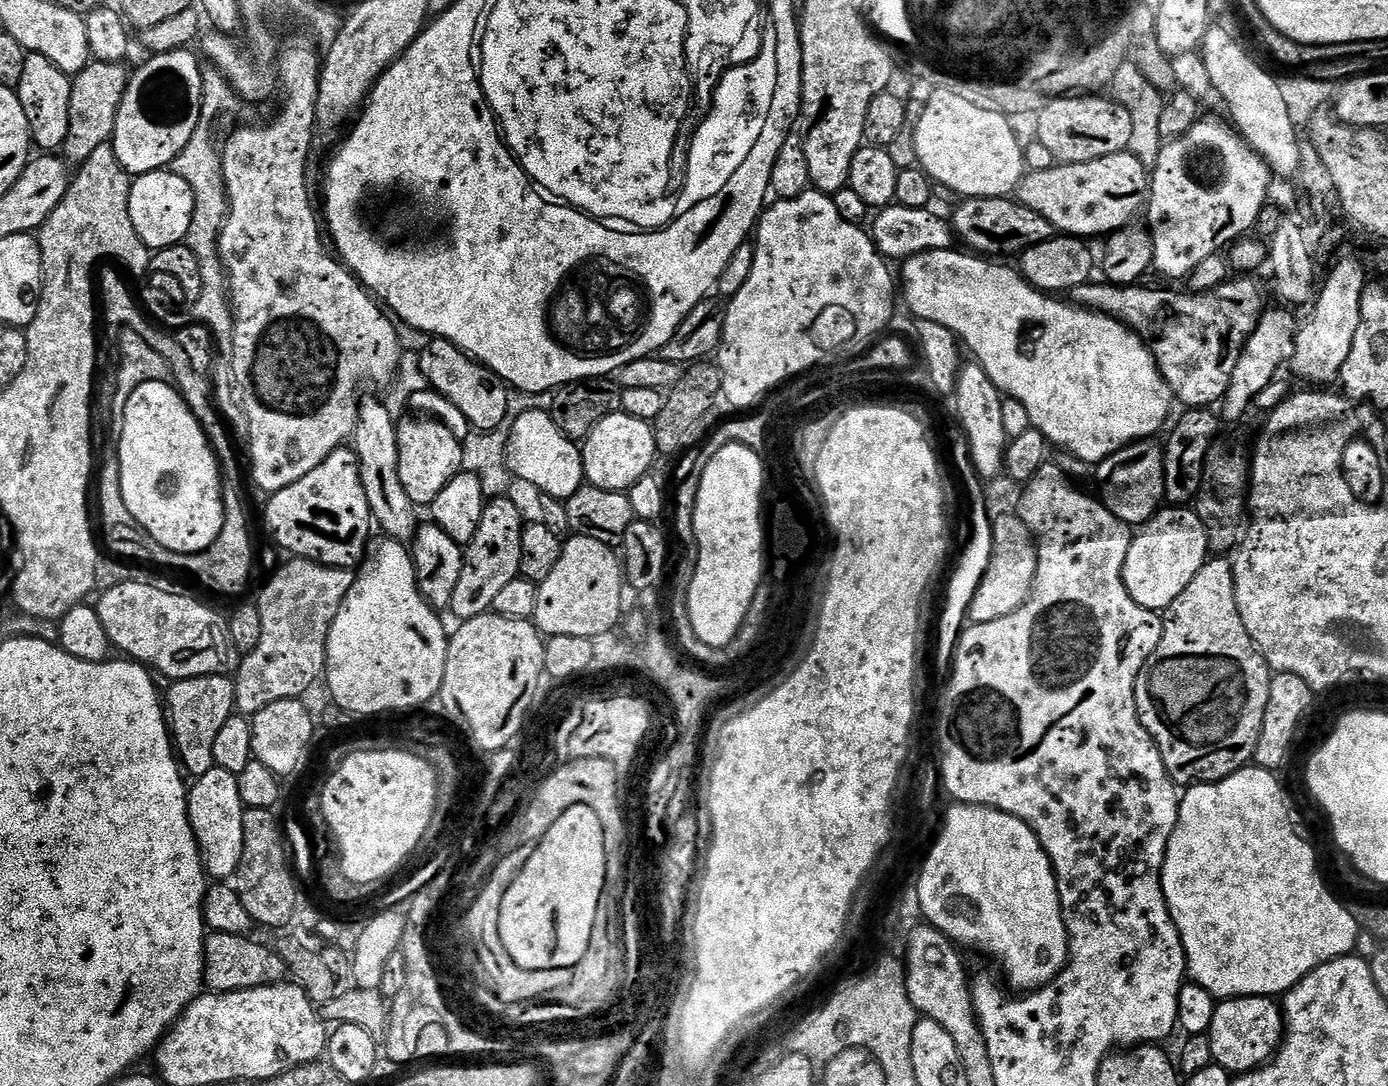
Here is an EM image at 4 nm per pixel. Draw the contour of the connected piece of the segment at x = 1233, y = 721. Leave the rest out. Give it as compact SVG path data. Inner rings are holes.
M1212 558L1207 564L1194 574L1190 586L1174 598L1174 602L1163 613L1164 629L1162 638L1150 654L1150 658L1142 666L1142 670L1136 679L1136 709L1142 726L1154 738L1158 750L1164 759L1164 765L1168 771L1168 777L1177 786L1191 786L1193 784L1212 784L1215 780L1224 780L1230 774L1237 772L1239 768L1245 767L1255 757L1258 738L1262 734L1262 718L1266 718L1266 702L1270 702L1270 682L1273 678L1273 671L1269 668L1264 656L1256 648L1255 642L1250 638L1246 626L1242 626L1242 614L1238 614L1238 602L1234 590L1234 578L1232 577L1232 562L1228 558Z

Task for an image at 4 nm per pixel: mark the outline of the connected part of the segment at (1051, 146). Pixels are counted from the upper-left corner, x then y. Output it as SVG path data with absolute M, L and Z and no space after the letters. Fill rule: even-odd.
M1067 94L1057 95L1049 99L1048 104L1040 112L1036 120L1035 139L1042 142L1054 154L1057 162L1062 164L1085 164L1094 162L1094 158L1106 158L1106 154L1123 152L1130 142L1132 124L1130 122L1130 110L1119 104L1117 100L1109 98L1104 94Z

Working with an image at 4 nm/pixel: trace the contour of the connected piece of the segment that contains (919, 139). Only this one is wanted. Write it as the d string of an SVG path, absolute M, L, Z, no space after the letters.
M940 86L924 104L920 117L915 117L912 145L916 147L916 162L924 169L925 174L935 183L948 186L956 192L957 197L971 198L973 196L1011 197L1020 186L1020 181L1026 175L1024 167L1024 150L1022 140L1016 137L1012 124L1003 111L995 107L983 108L956 92L951 92L948 86Z

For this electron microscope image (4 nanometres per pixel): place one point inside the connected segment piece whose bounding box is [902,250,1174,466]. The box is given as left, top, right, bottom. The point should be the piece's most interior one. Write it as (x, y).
(1090, 384)

